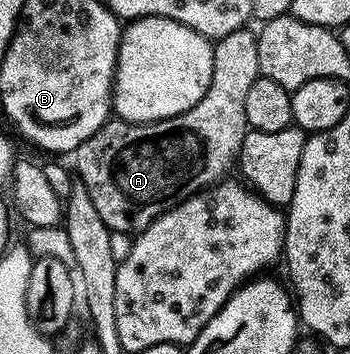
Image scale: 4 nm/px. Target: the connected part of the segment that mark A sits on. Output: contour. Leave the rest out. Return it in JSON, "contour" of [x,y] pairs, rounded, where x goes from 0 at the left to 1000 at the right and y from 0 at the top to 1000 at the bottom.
{"contour":[[[694,73],[663,85],[663,96],[634,105],[631,113],[611,124],[611,172],[606,175],[606,232],[594,243],[594,254],[583,266],[583,277],[571,277],[571,288],[560,288],[560,299],[549,299],[526,322],[494,328],[477,339],[449,339],[431,350],[369,350],[363,339],[340,339],[317,333],[303,342],[303,353],[286,367],[274,367],[274,379],[263,379],[263,390],[251,390],[229,415],[214,418],[206,432],[209,483],[217,489],[220,506],[240,514],[240,525],[251,525],[251,559],[263,559],[263,571],[274,579],[274,605],[286,605],[286,616],[297,616],[297,627],[311,638],[317,658],[369,655],[391,661],[423,641],[434,624],[463,599],[477,599],[483,588],[497,588],[514,571],[526,571],[543,554],[557,554],[631,511],[634,497],[660,472],[671,472],[680,438],[691,421],[691,404],[714,362],[709,345],[709,322],[697,314],[697,299],[709,280],[709,254],[720,243],[720,232],[731,232],[743,212],[737,198],[737,105],[723,88],[711,90],[711,76]]]}

